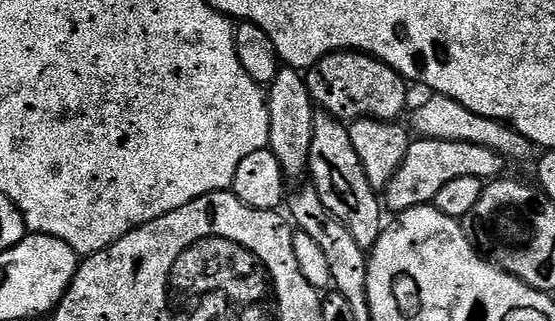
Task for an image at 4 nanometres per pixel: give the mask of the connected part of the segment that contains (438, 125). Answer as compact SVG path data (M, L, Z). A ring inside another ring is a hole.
M435 93L427 96L429 99L412 115L411 130L422 139L441 139L442 141L458 141L459 143L473 143L482 145L486 149L494 149L505 160L528 159L534 152L534 144L522 133L518 133L506 123L499 123L497 119L487 119L470 109L466 105L458 105L445 95Z

